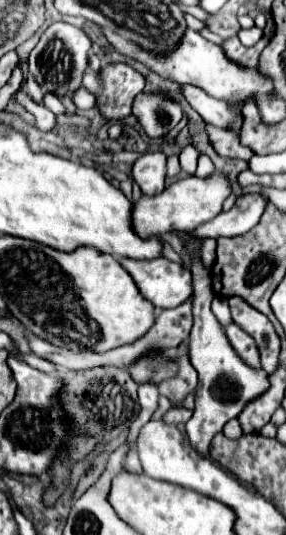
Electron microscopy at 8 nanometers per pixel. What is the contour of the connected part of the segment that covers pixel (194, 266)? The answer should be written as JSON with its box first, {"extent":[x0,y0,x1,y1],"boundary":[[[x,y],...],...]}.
{"extent":[177,233,270,455],"boundary":[[[177,233],[181,239],[189,241],[189,253],[191,253],[191,273],[193,273],[193,317],[195,317],[195,325],[191,329],[189,335],[189,357],[191,357],[191,365],[197,369],[199,373],[199,385],[195,389],[195,409],[191,419],[187,421],[187,439],[191,443],[191,447],[201,453],[207,455],[209,453],[209,445],[211,439],[223,429],[223,425],[229,419],[239,417],[239,413],[245,409],[245,405],[257,397],[261,397],[270,386],[269,374],[262,369],[254,370],[249,367],[231,347],[231,343],[225,337],[223,327],[219,325],[217,317],[211,313],[211,299],[213,299],[213,289],[211,289],[211,275],[209,271],[199,263],[197,257],[197,249],[201,245],[199,239],[189,239],[185,233]]]}

